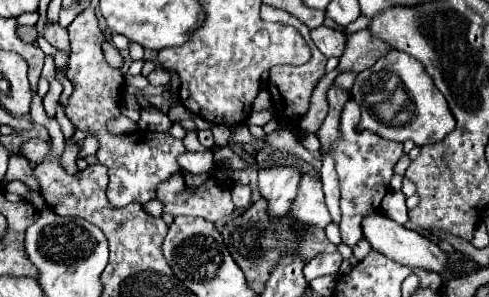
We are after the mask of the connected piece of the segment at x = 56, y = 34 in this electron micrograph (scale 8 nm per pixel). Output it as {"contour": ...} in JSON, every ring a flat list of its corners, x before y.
{"contour":[[45,22,43,38,45,38,51,46,55,46,57,50,69,52,69,36,67,36,67,30,61,28,57,22]]}

